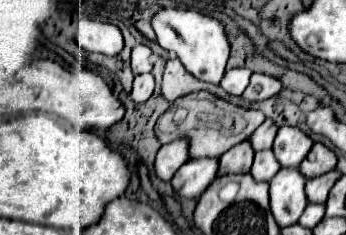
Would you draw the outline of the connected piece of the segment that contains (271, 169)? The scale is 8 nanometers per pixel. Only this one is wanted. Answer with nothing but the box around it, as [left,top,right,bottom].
[251,150,281,182]

